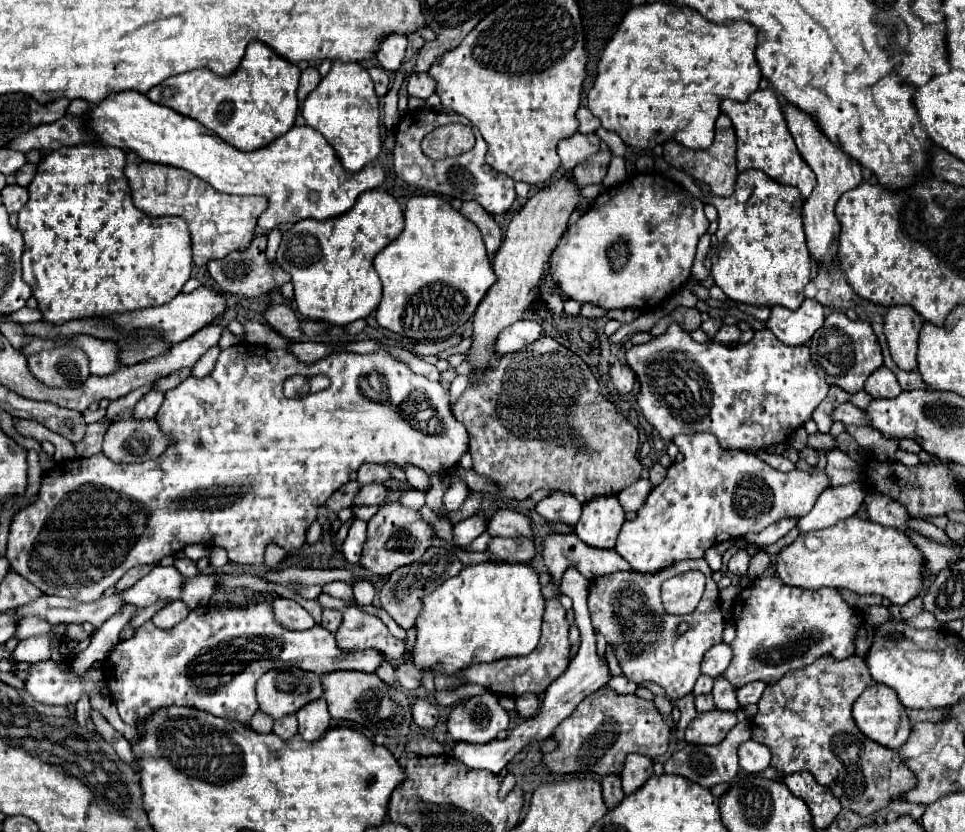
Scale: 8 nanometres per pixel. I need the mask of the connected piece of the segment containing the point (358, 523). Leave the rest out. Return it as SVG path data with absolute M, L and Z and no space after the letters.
M356 519L352 525L350 525L350 531L348 531L348 537L344 541L344 557L348 563L356 565L360 561L360 553L362 553L362 545L366 541L366 521L362 519Z

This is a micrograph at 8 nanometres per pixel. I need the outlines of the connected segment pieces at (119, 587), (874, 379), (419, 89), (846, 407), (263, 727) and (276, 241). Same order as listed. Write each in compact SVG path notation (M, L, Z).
M140 565L140 567L132 567L118 583L116 583L116 593L130 589L138 579L142 579L146 573L150 573L154 569L154 565Z
M880 367L868 377L864 391L876 399L892 399L892 397L900 395L902 389L896 381L896 375L888 367Z
M414 73L408 77L408 95L428 99L436 89L436 83L428 73Z
M842 403L832 411L832 421L840 421L844 425L864 425L864 411L852 403Z
M258 711L258 713L252 717L252 721L250 721L250 729L256 729L258 733L272 733L272 723L274 723L272 717L268 717L266 713Z
M274 229L268 233L268 247L266 247L266 257L268 257L268 263L270 265L276 265L276 251L278 251L278 245L280 245L280 231Z

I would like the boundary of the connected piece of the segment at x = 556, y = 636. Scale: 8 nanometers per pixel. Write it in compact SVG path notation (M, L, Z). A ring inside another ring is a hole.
M546 599L544 605L544 621L542 621L542 637L536 649L528 657L504 657L500 661L484 663L484 665L472 665L464 669L464 673L458 673L456 677L434 677L436 689L446 691L452 689L452 683L458 679L466 679L466 683L476 683L486 687L494 695L506 695L506 697L518 697L522 693L536 693L542 695L548 685L558 679L570 665L570 649L572 643L568 639L568 621L566 621L566 609L558 603L558 599Z

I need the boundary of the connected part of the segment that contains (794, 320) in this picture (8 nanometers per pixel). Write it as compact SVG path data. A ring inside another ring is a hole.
M804 299L804 303L796 309L790 311L786 307L772 307L770 319L766 321L766 327L776 335L778 341L782 341L784 345L804 345L806 341L812 339L812 335L824 325L824 307L814 301L814 299Z

